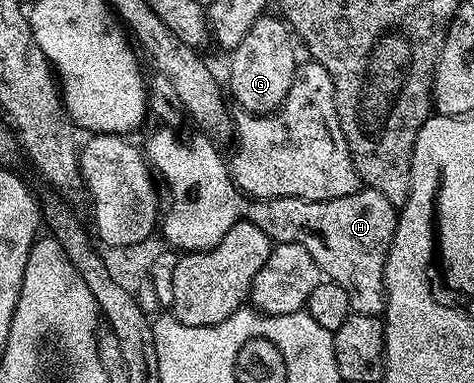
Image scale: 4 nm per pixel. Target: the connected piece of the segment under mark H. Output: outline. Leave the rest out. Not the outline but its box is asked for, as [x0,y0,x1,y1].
[144,127,398,317]

